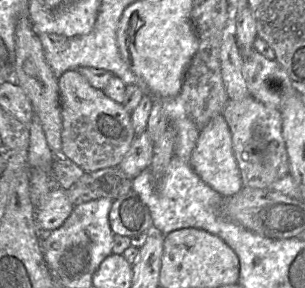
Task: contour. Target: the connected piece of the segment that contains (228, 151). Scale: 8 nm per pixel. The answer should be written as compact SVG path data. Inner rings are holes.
M222 115L215 116L200 130L188 163L204 183L224 198L235 195L243 187L240 170L232 148L232 135Z

